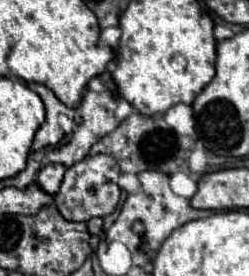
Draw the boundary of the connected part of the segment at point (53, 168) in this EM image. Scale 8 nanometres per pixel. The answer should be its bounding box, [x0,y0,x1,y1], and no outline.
[37,164,65,194]

